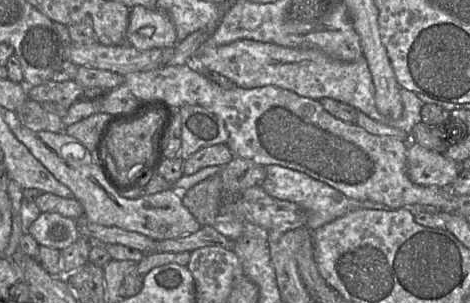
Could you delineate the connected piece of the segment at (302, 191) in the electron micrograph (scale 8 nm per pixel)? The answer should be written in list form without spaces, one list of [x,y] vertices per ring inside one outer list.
[[[279,165],[265,166],[266,177],[261,182],[262,189],[274,198],[287,200],[300,205],[307,213],[307,228],[313,231],[344,214],[360,209],[394,210],[382,203],[359,201],[349,198],[338,190],[322,183],[307,174]]]

